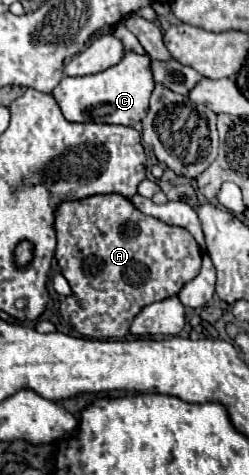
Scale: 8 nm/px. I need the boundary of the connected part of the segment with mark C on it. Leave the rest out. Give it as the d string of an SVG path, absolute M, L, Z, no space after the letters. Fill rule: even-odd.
M127 53L117 65L87 77L65 77L53 89L53 97L63 115L71 123L109 123L109 125L135 125L149 107L149 95L153 91L153 77L149 69L149 55Z

